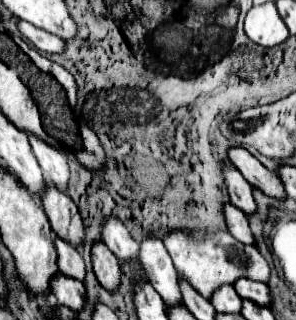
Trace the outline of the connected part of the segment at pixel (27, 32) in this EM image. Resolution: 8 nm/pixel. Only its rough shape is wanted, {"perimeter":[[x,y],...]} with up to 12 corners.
{"perimeter":[[19,21],[21,33],[37,49],[63,53],[65,41]]}

